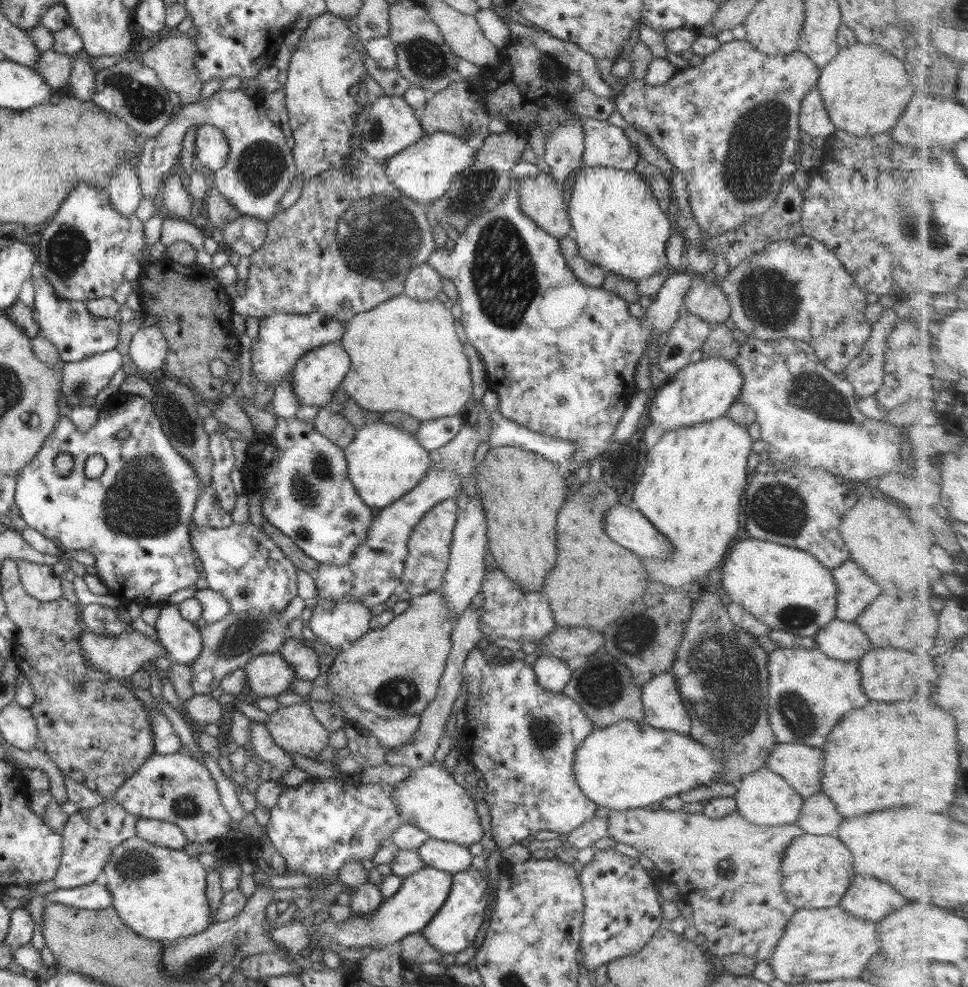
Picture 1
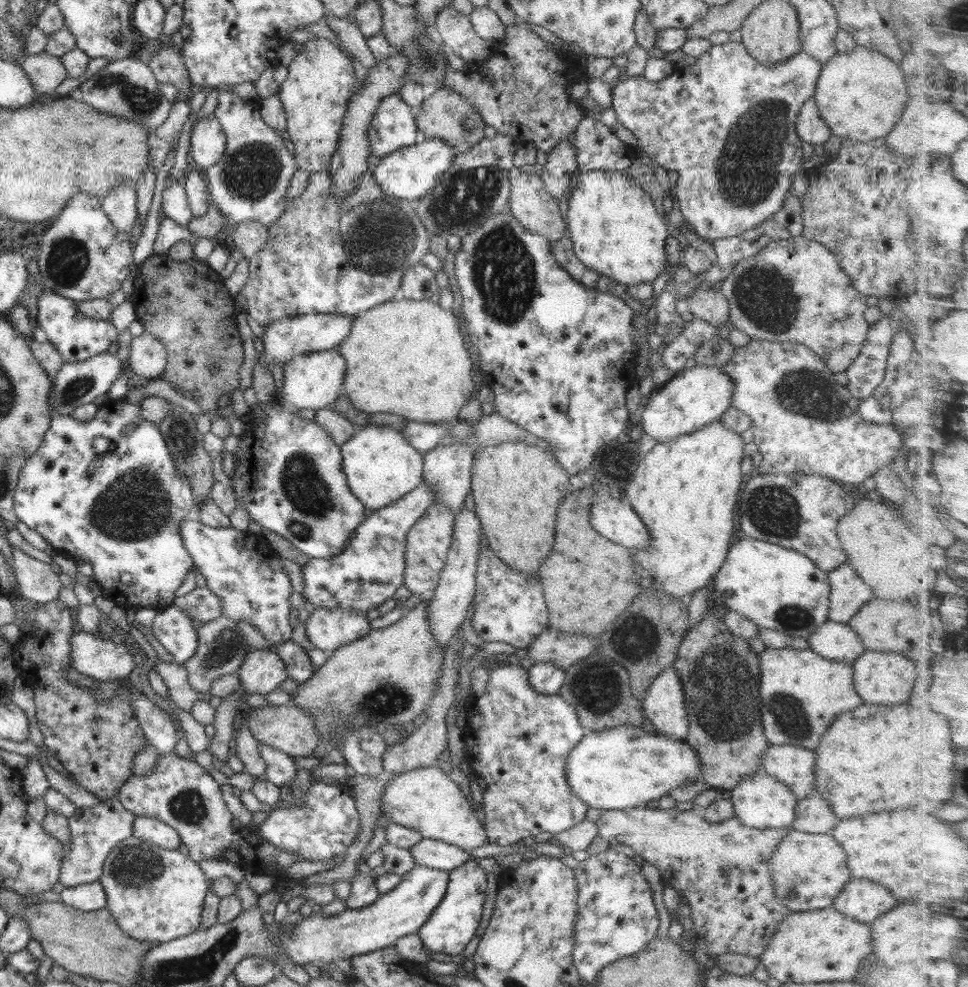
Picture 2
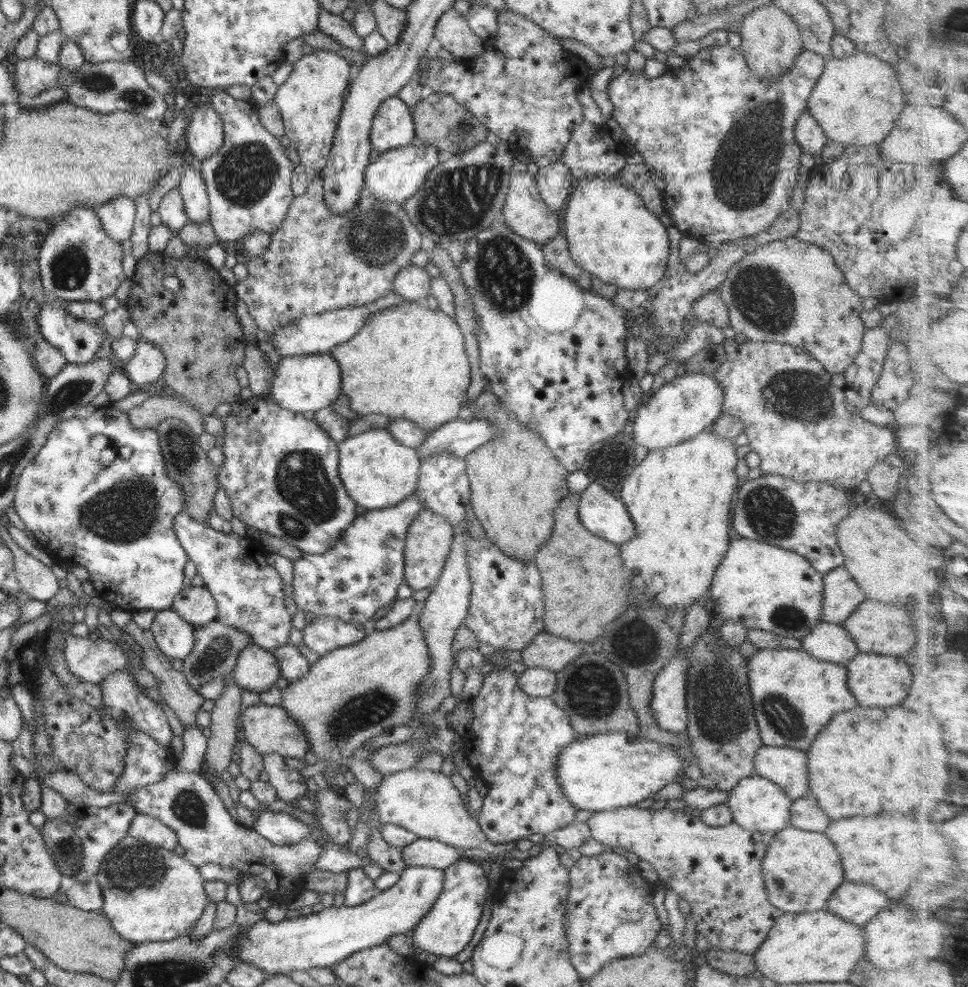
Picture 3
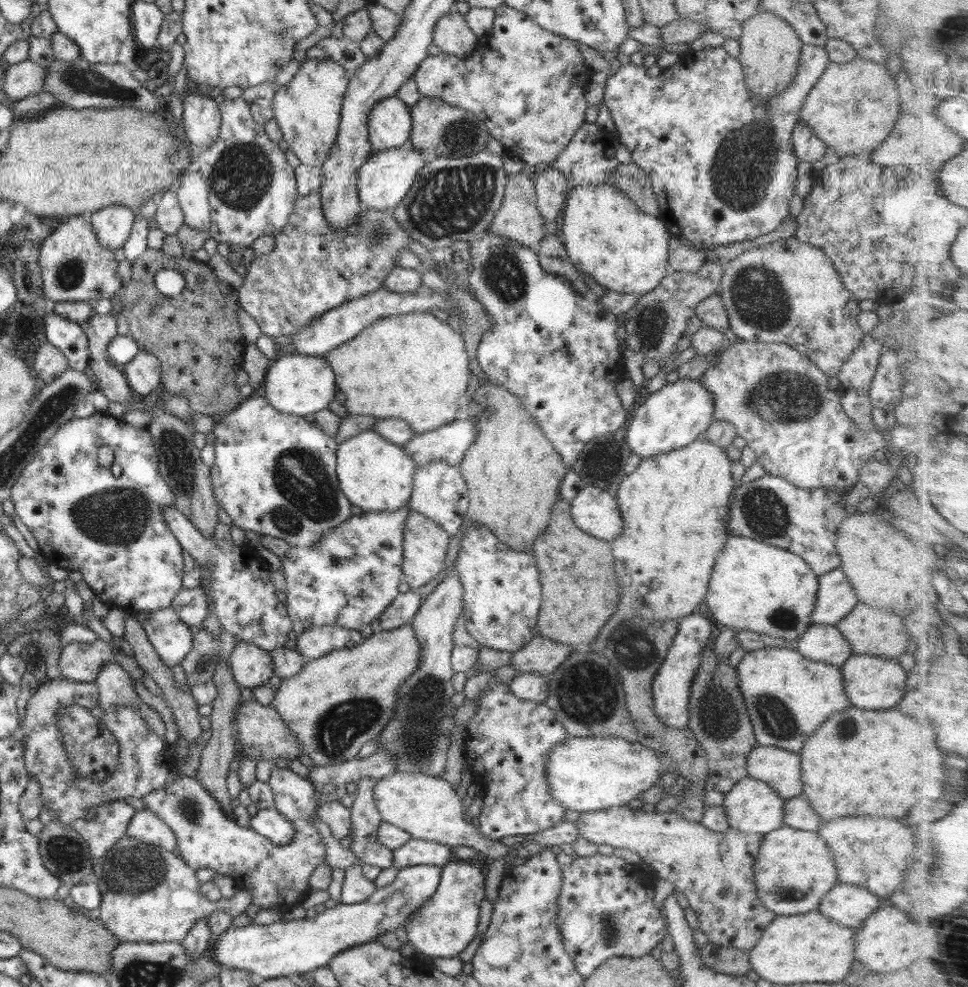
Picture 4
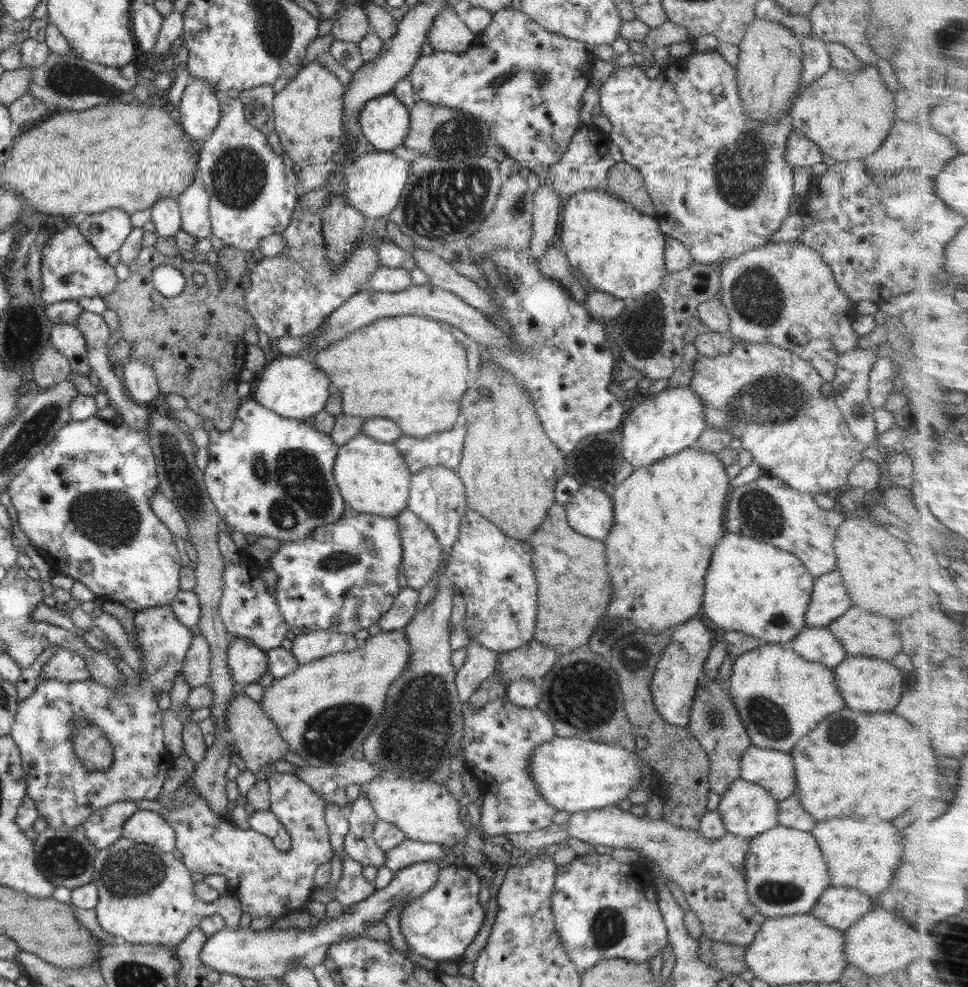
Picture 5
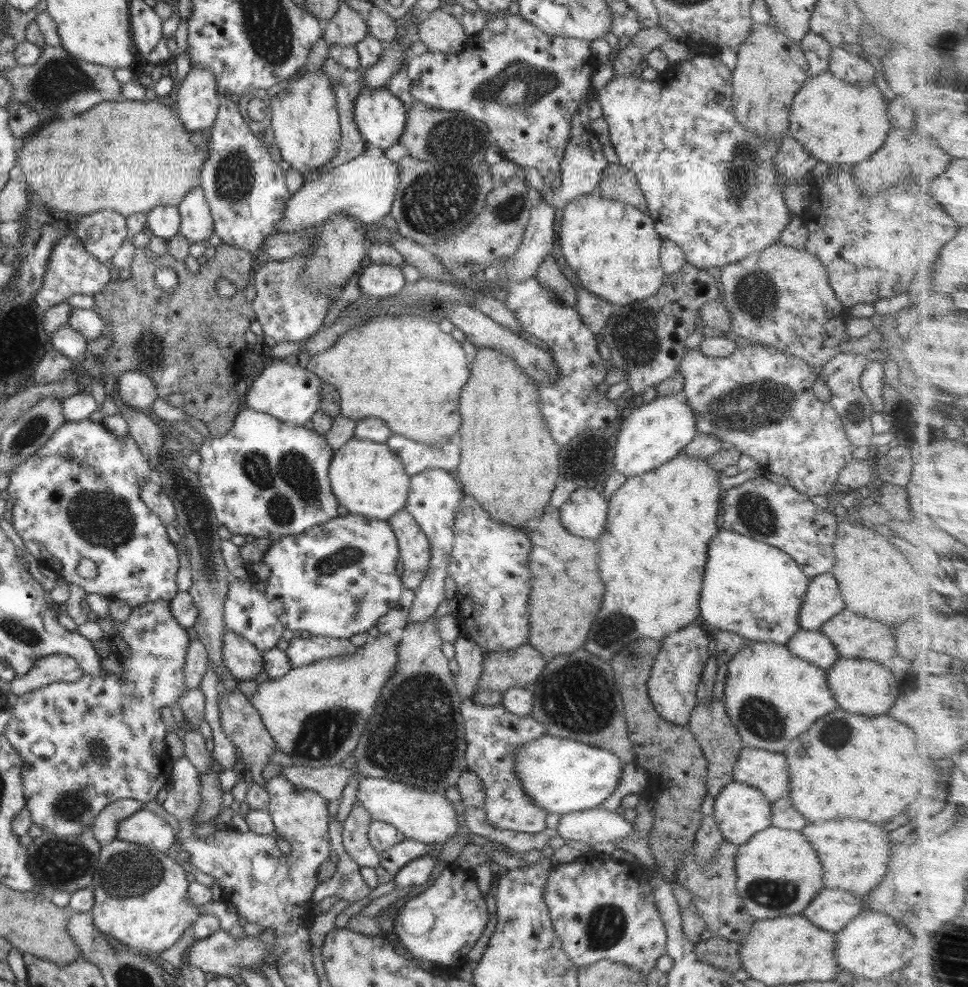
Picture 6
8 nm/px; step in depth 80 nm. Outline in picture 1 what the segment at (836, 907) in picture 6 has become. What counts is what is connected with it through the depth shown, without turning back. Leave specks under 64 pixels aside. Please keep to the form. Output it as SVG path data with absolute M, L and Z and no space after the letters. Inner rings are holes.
M860 874L850 881L848 890L839 902L844 910L854 916L876 922L904 904L908 902L890 884Z

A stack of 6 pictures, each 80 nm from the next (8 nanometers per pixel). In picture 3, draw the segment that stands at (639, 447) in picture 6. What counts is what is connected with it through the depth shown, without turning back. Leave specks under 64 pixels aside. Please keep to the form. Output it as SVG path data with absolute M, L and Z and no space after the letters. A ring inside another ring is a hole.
M692 372L674 378L663 384L648 400L638 404L631 430L633 441L648 450L676 446L700 434L709 424L721 415L724 402L724 389L709 374Z

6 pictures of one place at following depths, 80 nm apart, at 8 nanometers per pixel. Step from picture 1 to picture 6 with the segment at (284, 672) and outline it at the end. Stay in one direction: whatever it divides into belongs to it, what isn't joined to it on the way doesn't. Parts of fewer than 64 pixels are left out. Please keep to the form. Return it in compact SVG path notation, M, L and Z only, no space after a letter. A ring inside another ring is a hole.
M226 629L222 645L224 667L238 681L255 679L264 671L264 659L259 649L236 632Z

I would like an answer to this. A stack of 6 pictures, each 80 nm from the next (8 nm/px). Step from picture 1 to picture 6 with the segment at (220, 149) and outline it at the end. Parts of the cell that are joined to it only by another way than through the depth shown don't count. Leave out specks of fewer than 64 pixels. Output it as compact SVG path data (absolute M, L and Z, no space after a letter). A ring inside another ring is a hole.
M191 65L176 94L176 113L190 132L209 132L215 123L219 95L216 77L208 67Z

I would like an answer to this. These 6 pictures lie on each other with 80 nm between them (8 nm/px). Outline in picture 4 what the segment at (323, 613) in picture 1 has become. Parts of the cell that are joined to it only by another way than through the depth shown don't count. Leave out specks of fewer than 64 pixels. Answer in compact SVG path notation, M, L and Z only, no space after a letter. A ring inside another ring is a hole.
M312 624L297 636L296 650L304 659L312 661L336 650L354 648L362 641L359 630L342 628L337 624Z

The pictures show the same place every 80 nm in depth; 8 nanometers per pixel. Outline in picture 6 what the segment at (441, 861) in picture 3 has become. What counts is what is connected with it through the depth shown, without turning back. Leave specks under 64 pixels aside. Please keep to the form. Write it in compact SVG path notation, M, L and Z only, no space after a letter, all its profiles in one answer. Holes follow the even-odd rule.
M405 838L392 848L379 853L379 865L394 877L404 865L415 858L426 856L428 852L430 852L430 845Z

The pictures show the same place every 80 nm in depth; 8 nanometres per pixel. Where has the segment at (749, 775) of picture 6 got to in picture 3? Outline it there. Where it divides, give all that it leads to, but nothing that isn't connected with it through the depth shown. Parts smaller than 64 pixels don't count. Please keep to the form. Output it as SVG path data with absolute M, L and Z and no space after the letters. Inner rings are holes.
M762 745L753 761L755 774L777 784L791 800L809 796L808 757L805 751Z

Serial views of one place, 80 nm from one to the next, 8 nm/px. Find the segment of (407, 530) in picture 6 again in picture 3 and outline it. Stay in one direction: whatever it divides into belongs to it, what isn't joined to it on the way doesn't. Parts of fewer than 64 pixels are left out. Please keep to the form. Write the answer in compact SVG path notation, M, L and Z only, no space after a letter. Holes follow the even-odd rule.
M422 509L408 525L404 547L405 583L413 591L432 589L442 574L447 556L451 553L454 528L439 514Z

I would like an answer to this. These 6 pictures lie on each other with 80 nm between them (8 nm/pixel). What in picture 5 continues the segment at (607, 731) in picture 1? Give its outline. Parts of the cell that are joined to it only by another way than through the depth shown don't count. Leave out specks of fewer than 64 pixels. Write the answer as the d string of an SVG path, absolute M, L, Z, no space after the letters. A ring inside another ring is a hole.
M555 738L534 749L529 770L544 801L556 810L568 813L591 811L620 804L636 790L647 764L627 748L605 742L588 742L580 738Z

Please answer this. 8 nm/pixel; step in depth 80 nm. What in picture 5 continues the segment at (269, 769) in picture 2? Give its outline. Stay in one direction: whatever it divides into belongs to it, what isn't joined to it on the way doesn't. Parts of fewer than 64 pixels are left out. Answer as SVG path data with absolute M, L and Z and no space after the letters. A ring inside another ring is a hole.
M270 773L267 777L270 794L270 808L284 825L291 836L291 847L281 852L274 843L263 834L252 829L240 829L224 816L218 816L210 811L208 801L200 797L200 793L193 788L192 783L187 784L188 795L180 803L174 803L172 795L158 796L154 799L168 810L168 822L175 832L175 848L182 852L183 863L191 872L207 874L222 874L228 881L228 895L237 896L241 902L243 912L250 914L256 920L261 916L270 916L280 920L289 914L302 911L311 900L314 887L314 874L320 864L330 862L333 850L329 842L329 828L324 818L324 800L305 782L299 780L295 774Z

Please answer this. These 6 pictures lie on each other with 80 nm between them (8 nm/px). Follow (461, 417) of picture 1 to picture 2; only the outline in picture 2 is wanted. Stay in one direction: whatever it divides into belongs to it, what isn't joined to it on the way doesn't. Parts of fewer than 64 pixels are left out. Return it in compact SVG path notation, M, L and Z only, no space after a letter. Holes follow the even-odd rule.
M408 421L405 427L400 430L401 435L421 452L429 451L449 433L453 422L442 424L426 424L416 421Z

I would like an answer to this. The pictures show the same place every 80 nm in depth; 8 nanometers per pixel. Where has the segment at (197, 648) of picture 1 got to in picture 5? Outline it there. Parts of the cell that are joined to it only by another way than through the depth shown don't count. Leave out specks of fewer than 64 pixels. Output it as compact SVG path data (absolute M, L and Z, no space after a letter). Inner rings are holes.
M160 605L145 609L138 609L134 613L134 626L137 642L143 650L142 674L136 686L125 684L120 690L110 690L108 686L98 684L94 679L66 682L60 680L44 680L38 684L32 696L17 704L16 716L10 737L16 743L21 754L22 768L26 775L28 797L36 803L39 817L48 823L47 828L77 828L92 813L100 808L108 807L121 801L153 800L158 799L168 769L175 766L173 757L164 745L162 730L162 714L156 701L156 693L170 693L174 679L182 673L183 662L187 650L193 639L189 627L184 626L172 612L170 605ZM83 716L90 723L100 727L104 736L113 747L112 766L104 772L90 772L84 768L79 756L76 756L72 747L72 723ZM46 744L50 751L42 751L41 745Z

